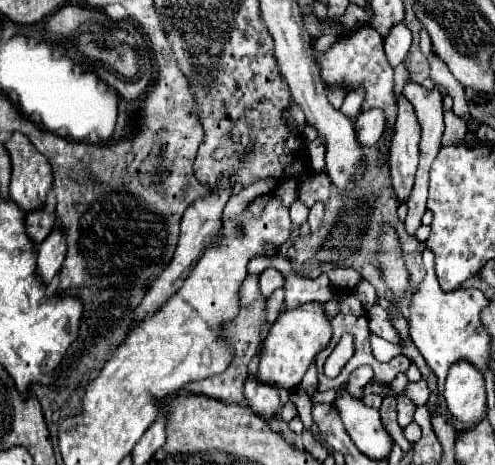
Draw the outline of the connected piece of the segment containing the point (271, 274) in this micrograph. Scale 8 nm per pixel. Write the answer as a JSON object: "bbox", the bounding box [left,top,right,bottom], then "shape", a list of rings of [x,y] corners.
{"bbox":[259,268,284,299],"shape":[[[267,268],[264,270],[261,273],[259,280],[260,290],[265,299],[269,299],[273,291],[284,285],[283,275],[275,268]]]}

